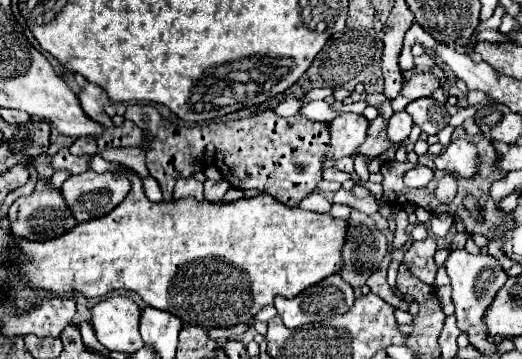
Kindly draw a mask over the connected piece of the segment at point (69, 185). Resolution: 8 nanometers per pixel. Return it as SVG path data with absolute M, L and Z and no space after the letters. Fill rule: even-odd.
M92 169L68 177L60 189L78 223L110 213L128 191L130 181L124 173L96 173Z

